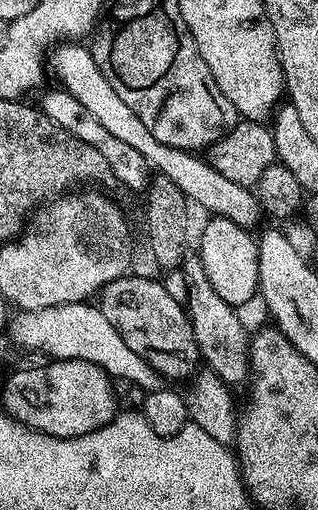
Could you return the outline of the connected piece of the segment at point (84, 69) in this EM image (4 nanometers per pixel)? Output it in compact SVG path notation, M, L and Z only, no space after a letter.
M82 44L55 45L52 50L54 55L51 58L49 55L49 65L50 62L54 65L54 74L62 81L59 82L61 89L76 96L76 100L80 100L80 104L84 104L84 108L88 108L88 112L92 112L92 116L96 116L96 120L100 120L100 124L104 124L104 128L112 132L112 136L124 140L124 144L131 148L136 148L136 152L144 156L151 171L168 176L195 207L203 206L207 215L231 218L240 226L254 228L258 214L260 215L257 193L249 186L236 184L236 180L228 180L228 176L224 176L209 161L204 162L200 159L203 157L197 153L160 144L160 140L156 140L156 136L152 136L152 132L144 128L144 120L140 120L140 116L136 116L136 112L132 112L132 108L128 108L128 104L120 100L120 96L116 96L112 84L106 79L105 70L96 64L93 53L87 47L85 50L78 45Z

